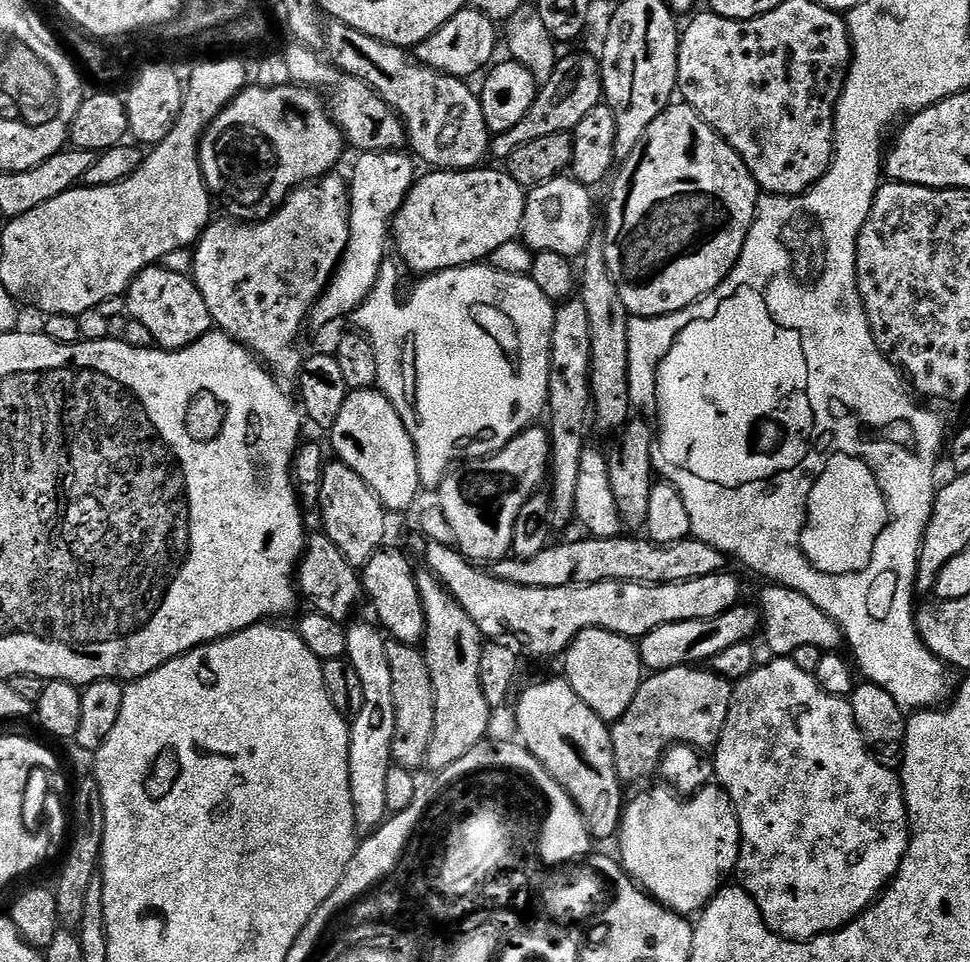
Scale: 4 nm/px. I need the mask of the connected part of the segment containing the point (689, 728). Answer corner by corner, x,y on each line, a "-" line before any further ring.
683,664
670,670
651,673
640,684
630,710
611,725
614,766
625,785
636,784
655,773
667,748
689,744
711,749
722,738
726,714
730,714
733,681
722,678
708,666

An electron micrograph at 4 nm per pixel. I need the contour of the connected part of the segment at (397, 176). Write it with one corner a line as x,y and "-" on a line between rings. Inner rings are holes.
407,151
366,152
357,157
352,176
350,175
350,242
328,288
312,308
311,327
320,328
323,324
332,324
335,320
342,319
343,316
344,319
351,317
366,302
378,282
380,268
390,256
392,219
398,214
408,191
418,179
417,161

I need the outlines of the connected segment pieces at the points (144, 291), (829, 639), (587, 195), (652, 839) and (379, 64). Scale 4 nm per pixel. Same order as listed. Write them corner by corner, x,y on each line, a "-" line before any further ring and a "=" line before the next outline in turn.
163,266
138,273
126,293
126,312
131,319
147,326
156,344
165,350
190,346
214,328
210,310
206,310
206,298
202,298
196,281
191,275
166,270
=
764,586
760,592
758,611
762,617
762,636
768,639
768,648
776,658
788,658
798,646
818,646
821,650
836,650
842,644
842,633
831,620
806,594
792,588
=
568,174
556,176
550,182
539,184
536,188
531,189
526,196
526,210
522,214
522,226
520,227
520,236
524,245
535,253
553,252
569,258
583,257
584,253
588,251
588,243
598,232
596,204
592,201
592,195
593,193
586,185
579,184
=
667,786
659,787
648,788
625,803
618,833
618,859
624,871
652,899
659,904
665,904
671,912
679,912
681,916
688,918
708,905
725,881
735,873
740,857
740,823
731,798
719,786
701,788
699,792
693,792
687,798
681,798
=
332,20
324,29
324,48
326,56
341,72
358,78
371,86
379,96
400,115
406,129
406,140
417,161
425,160
432,170
451,170
467,172
470,168
479,168
489,159
493,133
486,124
486,114
482,114
482,102
479,95
471,88
467,79
458,76
447,76
428,65
413,62
405,49
382,42
378,38
370,38
370,34
362,34
349,24
340,20

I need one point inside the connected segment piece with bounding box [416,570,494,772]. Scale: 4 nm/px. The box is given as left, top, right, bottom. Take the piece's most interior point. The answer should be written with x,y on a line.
452,645

